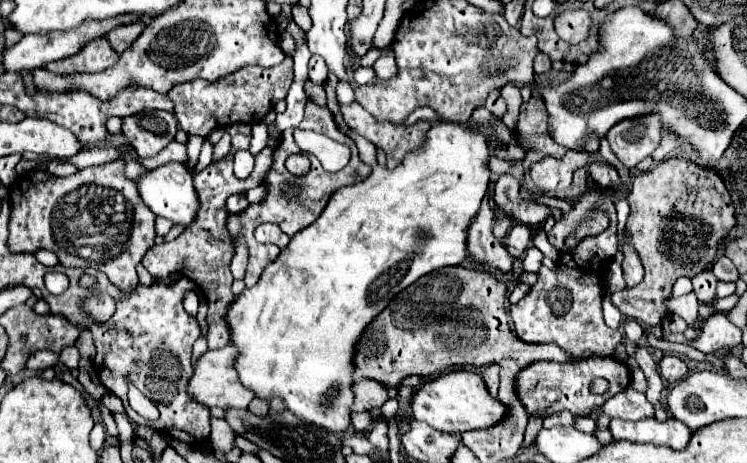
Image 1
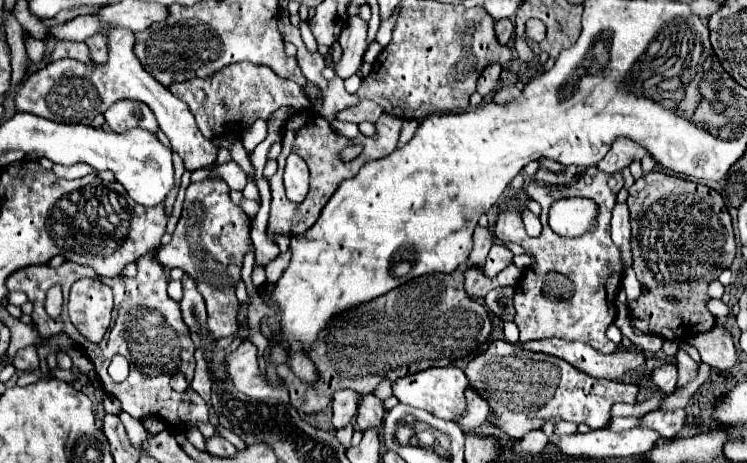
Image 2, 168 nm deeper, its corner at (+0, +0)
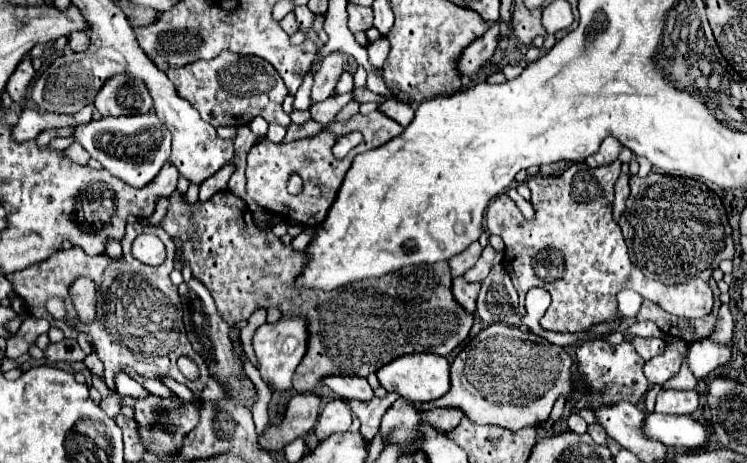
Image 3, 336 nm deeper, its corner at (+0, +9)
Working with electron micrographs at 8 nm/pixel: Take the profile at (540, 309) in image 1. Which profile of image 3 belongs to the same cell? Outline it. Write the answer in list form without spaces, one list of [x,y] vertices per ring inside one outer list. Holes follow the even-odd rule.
[[[619,160],[611,162],[609,166],[599,166],[599,168],[591,168],[591,166],[585,166],[585,162],[577,162],[571,168],[567,168],[561,176],[531,176],[531,178],[527,178],[527,186],[531,188],[531,204],[535,206],[535,212],[537,212],[537,218],[533,222],[523,218],[517,204],[507,194],[497,196],[487,208],[485,218],[487,218],[489,234],[499,234],[505,242],[503,268],[511,276],[513,286],[519,294],[521,314],[525,314],[523,302],[525,302],[525,294],[529,288],[539,286],[551,294],[551,306],[547,308],[545,316],[539,320],[543,330],[583,332],[591,324],[613,320],[615,312],[617,312],[615,294],[623,288],[631,288],[631,290],[639,292],[641,296],[645,296],[647,300],[659,304],[669,314],[683,316],[683,318],[701,318],[701,316],[709,314],[713,308],[711,288],[701,278],[693,278],[685,284],[665,286],[657,280],[645,278],[643,272],[631,262],[621,228],[615,224],[615,220],[611,216],[613,186],[621,174],[621,166],[623,164]]]

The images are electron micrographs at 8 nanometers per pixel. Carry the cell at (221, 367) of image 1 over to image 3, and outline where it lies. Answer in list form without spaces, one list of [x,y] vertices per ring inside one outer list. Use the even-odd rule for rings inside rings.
[[[281,316],[275,324],[263,324],[255,330],[253,350],[259,362],[259,374],[265,384],[271,384],[275,390],[289,390],[291,378],[307,350],[307,328],[305,322],[297,316]]]

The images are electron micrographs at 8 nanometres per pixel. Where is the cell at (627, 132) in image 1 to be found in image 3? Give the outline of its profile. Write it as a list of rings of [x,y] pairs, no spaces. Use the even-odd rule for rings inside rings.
[[[609,136],[609,138],[603,140],[599,152],[595,152],[593,156],[589,156],[585,162],[587,162],[589,166],[597,168],[597,166],[603,166],[603,164],[609,164],[609,162],[617,160],[619,154],[621,154],[621,150],[623,150],[621,142],[617,142],[613,136]]]

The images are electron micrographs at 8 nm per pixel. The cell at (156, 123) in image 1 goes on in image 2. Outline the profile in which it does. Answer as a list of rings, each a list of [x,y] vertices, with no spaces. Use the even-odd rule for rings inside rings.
[[[121,99],[117,103],[113,103],[105,113],[103,113],[107,125],[121,133],[121,131],[127,131],[127,129],[133,129],[133,127],[139,127],[139,129],[147,129],[147,131],[153,131],[157,133],[159,127],[157,127],[157,121],[155,117],[151,115],[151,109],[141,103],[141,101],[133,101],[133,99]]]

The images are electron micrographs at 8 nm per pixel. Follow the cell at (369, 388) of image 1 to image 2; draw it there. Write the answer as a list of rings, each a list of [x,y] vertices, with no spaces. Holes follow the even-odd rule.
[[[337,391],[337,395],[333,395],[333,429],[341,429],[355,419],[357,399],[359,395],[355,391]]]

